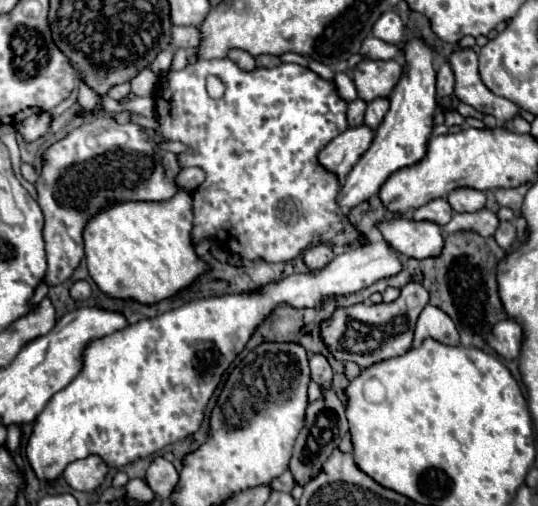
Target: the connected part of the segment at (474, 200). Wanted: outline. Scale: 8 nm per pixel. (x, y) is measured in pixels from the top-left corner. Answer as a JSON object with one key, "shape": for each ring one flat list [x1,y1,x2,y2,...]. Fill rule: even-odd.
{"shape":[[456,188,448,194,448,202,456,212,476,212,484,208,486,196,480,190,474,188]]}

